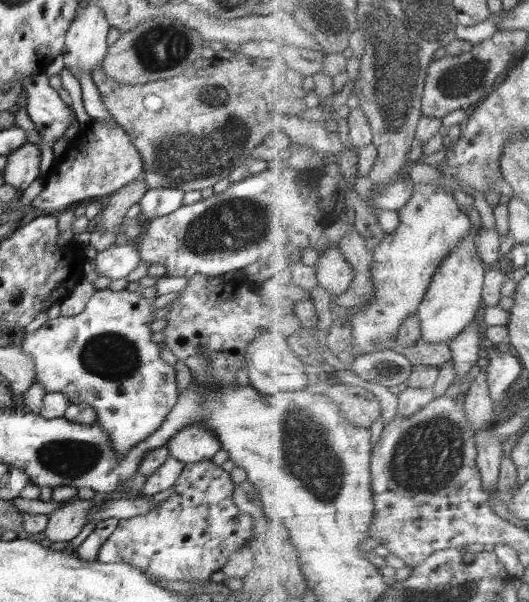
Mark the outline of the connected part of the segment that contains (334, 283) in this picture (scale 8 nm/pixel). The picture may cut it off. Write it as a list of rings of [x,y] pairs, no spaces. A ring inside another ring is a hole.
[[[339,245],[324,251],[317,265],[320,284],[333,294],[345,294],[351,288],[355,280],[355,269]]]

